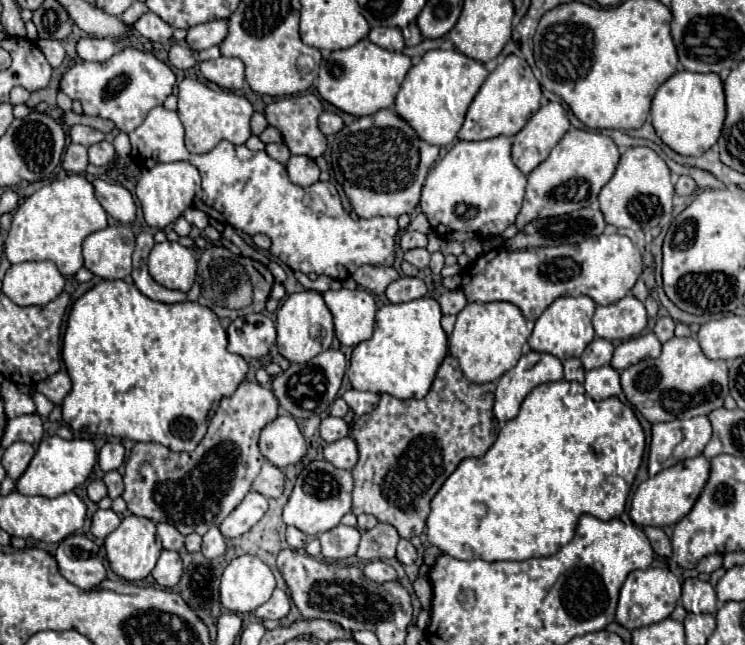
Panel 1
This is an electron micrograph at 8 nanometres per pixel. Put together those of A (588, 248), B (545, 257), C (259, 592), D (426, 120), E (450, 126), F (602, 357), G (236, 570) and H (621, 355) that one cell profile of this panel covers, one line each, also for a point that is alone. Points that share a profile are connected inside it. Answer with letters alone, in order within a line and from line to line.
A B
C G
D E
F
H

